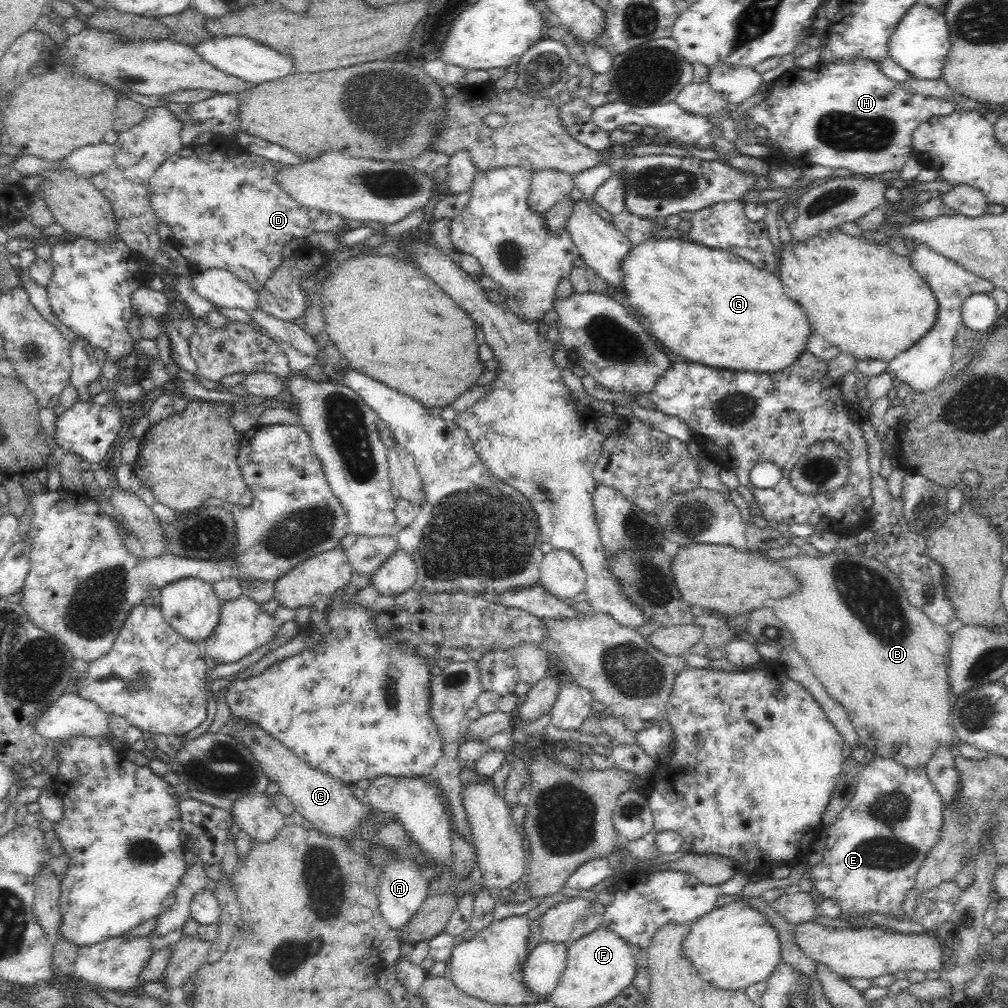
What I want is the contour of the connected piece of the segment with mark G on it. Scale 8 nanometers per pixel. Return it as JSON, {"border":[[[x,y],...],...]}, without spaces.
{"border":[[[650,236],[642,244],[632,248],[630,252],[623,257],[620,264],[620,289],[626,295],[628,300],[627,307],[639,318],[644,317],[650,321],[650,330],[654,336],[674,354],[684,356],[686,360],[702,360],[700,364],[714,368],[734,369],[746,372],[776,372],[790,366],[794,358],[798,358],[804,352],[806,340],[812,335],[802,307],[792,300],[785,291],[782,281],[764,269],[753,266],[750,262],[731,254],[728,251],[709,248],[705,245],[697,244],[692,240],[683,237],[661,238]]]}

